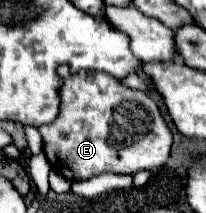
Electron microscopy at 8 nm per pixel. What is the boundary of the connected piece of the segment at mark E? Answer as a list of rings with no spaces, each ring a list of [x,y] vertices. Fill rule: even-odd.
[[[79,72],[79,76],[69,76],[61,88],[61,112],[55,122],[39,126],[43,136],[43,152],[49,164],[67,180],[87,180],[103,172],[113,174],[137,174],[141,170],[161,168],[173,144],[171,130],[167,128],[159,106],[141,90],[131,90],[123,86],[117,78],[105,72]]]

